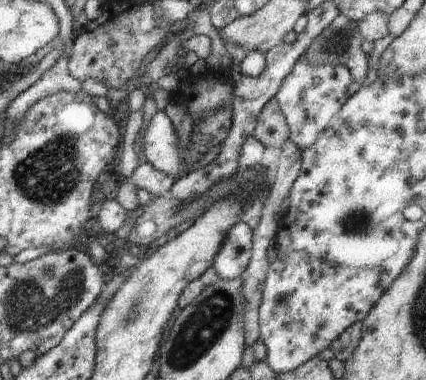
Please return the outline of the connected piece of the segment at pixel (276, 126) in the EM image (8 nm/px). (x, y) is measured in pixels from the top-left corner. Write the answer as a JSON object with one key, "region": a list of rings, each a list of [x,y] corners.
{"region":[[[275,97],[262,108],[253,135],[265,147],[281,148],[289,139],[289,127]]]}

